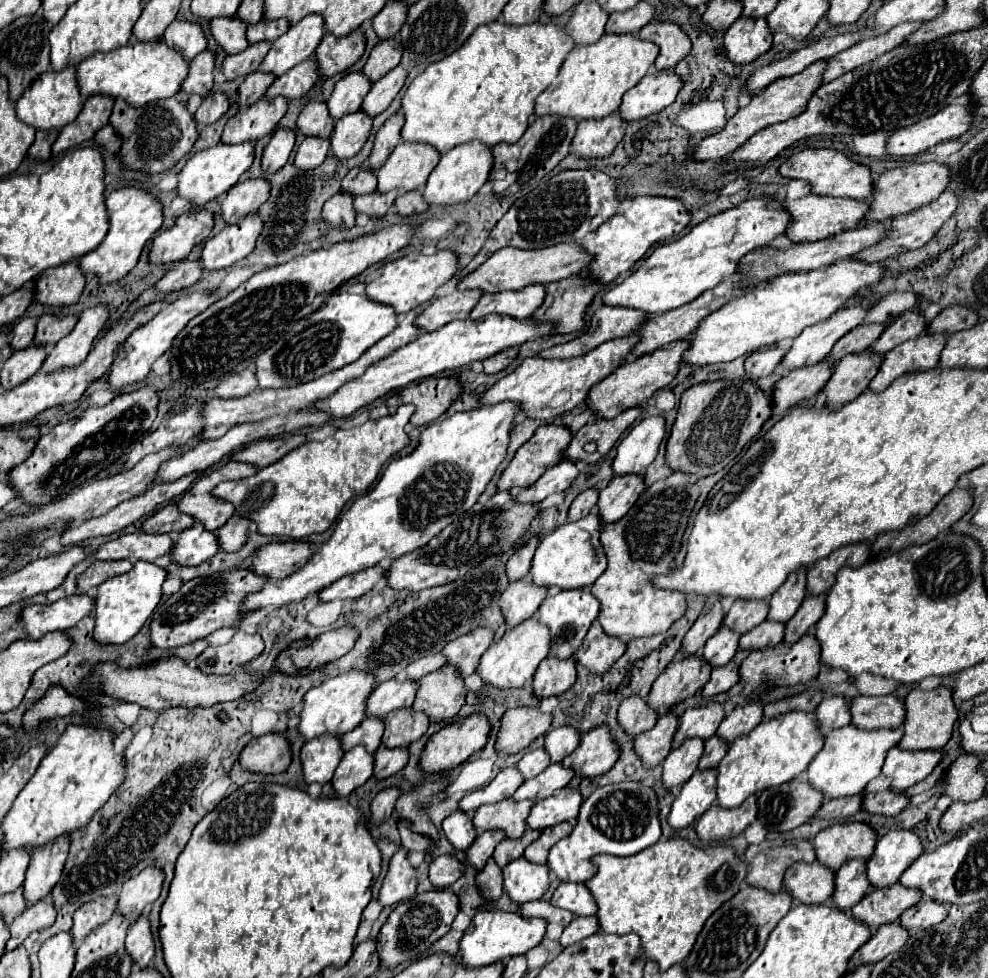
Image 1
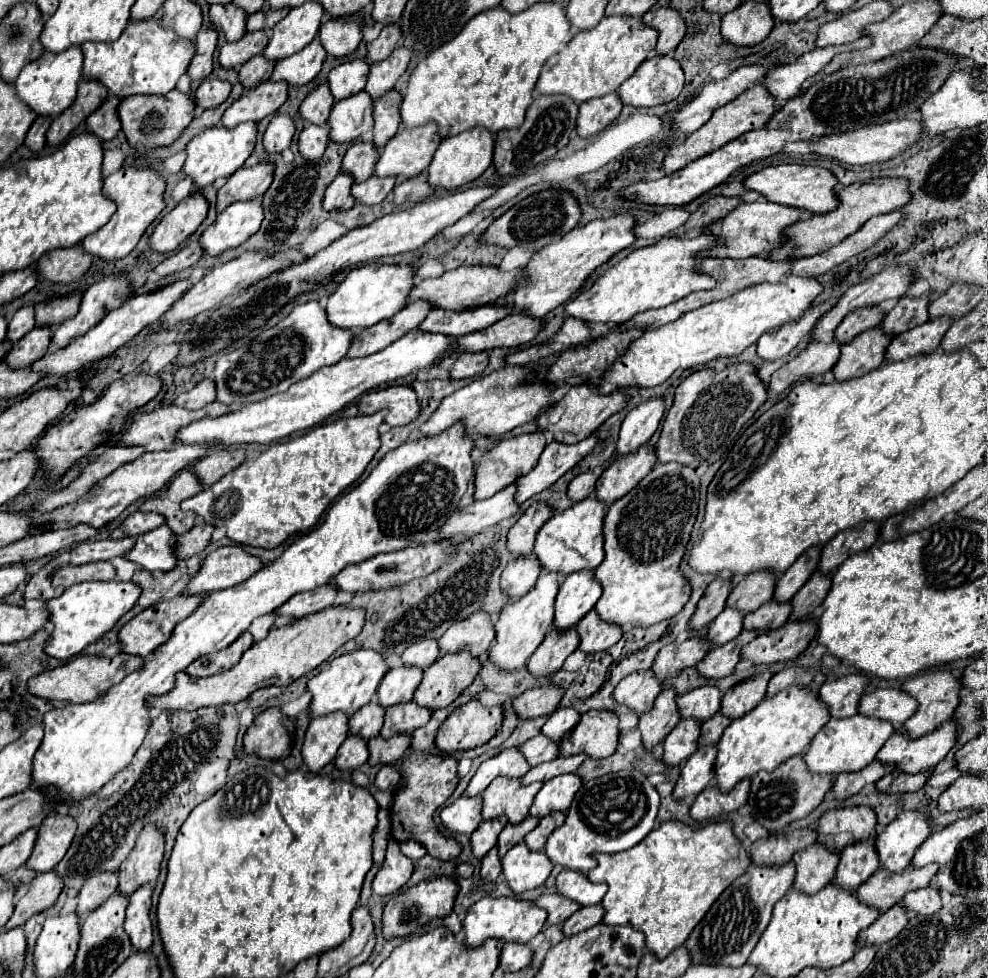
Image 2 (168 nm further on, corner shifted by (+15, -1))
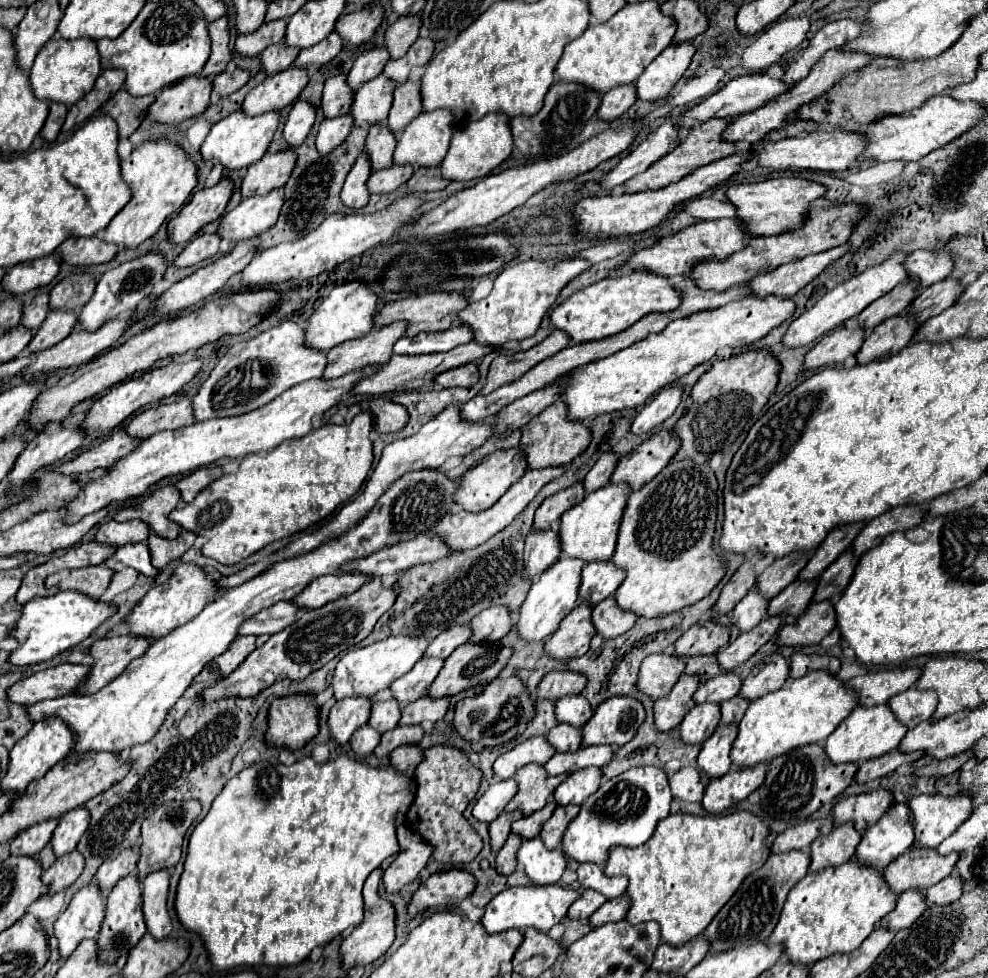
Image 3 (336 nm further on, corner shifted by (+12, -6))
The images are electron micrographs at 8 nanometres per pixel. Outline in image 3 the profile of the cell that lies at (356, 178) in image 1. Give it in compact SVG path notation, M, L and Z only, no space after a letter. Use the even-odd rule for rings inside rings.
M386 122L372 124L366 140L366 152L372 160L372 170L386 168L388 164L392 164L394 148L396 148L396 136L388 128L388 124Z

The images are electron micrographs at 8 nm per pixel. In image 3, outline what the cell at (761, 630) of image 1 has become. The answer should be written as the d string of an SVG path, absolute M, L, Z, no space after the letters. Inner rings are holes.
M794 580L790 586L786 586L776 598L770 600L770 616L778 616L778 614L792 614L792 616L800 616L806 606L812 600L812 594L816 590L818 580Z

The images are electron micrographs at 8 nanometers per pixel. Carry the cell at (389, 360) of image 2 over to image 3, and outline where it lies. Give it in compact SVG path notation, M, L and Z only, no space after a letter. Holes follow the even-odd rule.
M368 366L360 372L350 372L348 376L336 380L306 380L304 384L296 384L296 388L280 394L276 400L272 400L272 404L266 404L264 408L258 408L256 412L248 412L244 416L232 416L228 420L206 420L204 424L194 422L178 430L164 430L144 438L130 454L124 456L124 460L120 458L116 464L108 466L106 474L100 476L100 480L88 480L84 486L80 486L80 494L64 504L64 524L76 524L86 514L98 512L112 502L142 496L152 484L160 482L162 478L192 472L220 458L244 458L246 454L270 452L284 440L304 436L308 430L312 430L312 418L340 402L342 396L352 390L352 384L356 384L360 376L372 372L372 368L374 366Z

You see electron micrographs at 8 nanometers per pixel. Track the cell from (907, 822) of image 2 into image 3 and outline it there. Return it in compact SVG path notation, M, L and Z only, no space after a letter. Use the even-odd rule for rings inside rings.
M920 794L908 804L914 814L914 844L928 848L936 848L972 814L972 798L964 794Z

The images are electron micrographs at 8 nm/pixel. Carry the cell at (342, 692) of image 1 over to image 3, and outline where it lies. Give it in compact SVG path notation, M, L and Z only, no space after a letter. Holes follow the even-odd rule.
M390 636L386 640L374 642L364 648L356 648L348 652L336 666L334 678L328 680L330 686L334 688L336 700L342 700L344 696L368 696L372 698L378 690L388 688L396 678L404 676L414 668L414 664L424 656L430 640L424 636Z

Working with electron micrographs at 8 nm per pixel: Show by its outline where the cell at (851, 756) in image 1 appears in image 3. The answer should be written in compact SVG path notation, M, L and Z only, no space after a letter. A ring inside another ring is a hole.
M880 704L880 706L856 706L852 710L852 714L848 718L844 718L840 722L840 726L826 738L826 754L832 762L840 764L840 762L866 762L870 758L878 758L886 752L892 752L894 748L898 748L900 740L904 738L904 734L908 732L908 728L894 716L894 712L890 710L888 704Z

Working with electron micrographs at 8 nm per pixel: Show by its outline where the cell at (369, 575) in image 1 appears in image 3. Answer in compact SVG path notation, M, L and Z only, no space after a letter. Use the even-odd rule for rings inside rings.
M280 602L270 608L260 610L256 616L250 616L238 626L240 636L260 636L260 634L276 634L284 630L288 624L296 620L296 614L300 610L292 608L292 602Z

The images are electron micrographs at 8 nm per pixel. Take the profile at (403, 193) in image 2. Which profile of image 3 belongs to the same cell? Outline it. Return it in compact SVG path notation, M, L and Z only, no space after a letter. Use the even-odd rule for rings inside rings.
M418 168L412 178L408 180L408 190L414 192L430 192L430 190L444 190L450 182L442 178L440 168Z

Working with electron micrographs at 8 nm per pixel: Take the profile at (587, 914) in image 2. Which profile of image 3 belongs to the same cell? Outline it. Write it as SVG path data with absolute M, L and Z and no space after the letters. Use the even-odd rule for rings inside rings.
M622 894L620 898L612 898L612 900L608 900L606 904L602 904L602 906L590 916L592 926L596 928L596 926L604 926L604 924L608 924L608 922L618 922L618 920L626 918L626 912L628 912L628 908L630 908L628 902L630 902L628 896Z

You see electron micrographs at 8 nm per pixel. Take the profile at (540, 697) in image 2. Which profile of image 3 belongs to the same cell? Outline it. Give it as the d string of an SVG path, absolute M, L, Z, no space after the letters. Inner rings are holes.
M552 670L548 672L538 686L538 700L552 698L558 700L566 694L580 694L586 686L586 676L574 670Z

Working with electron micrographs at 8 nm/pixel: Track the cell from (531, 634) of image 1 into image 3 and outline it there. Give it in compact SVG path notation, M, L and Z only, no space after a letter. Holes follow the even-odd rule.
M562 556L550 568L546 568L546 572L542 572L534 578L528 598L520 606L520 618L516 624L522 638L526 638L528 642L538 642L538 640L548 638L552 632L556 632L562 618L568 616L576 608L582 566L584 566L584 560Z

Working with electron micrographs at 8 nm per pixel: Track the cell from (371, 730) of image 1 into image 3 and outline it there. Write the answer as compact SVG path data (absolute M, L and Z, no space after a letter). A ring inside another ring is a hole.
M396 698L384 700L384 702L374 702L372 706L372 716L370 716L370 726L376 728L380 734L384 734L386 730L392 730L398 726L398 720L402 716L400 704Z

